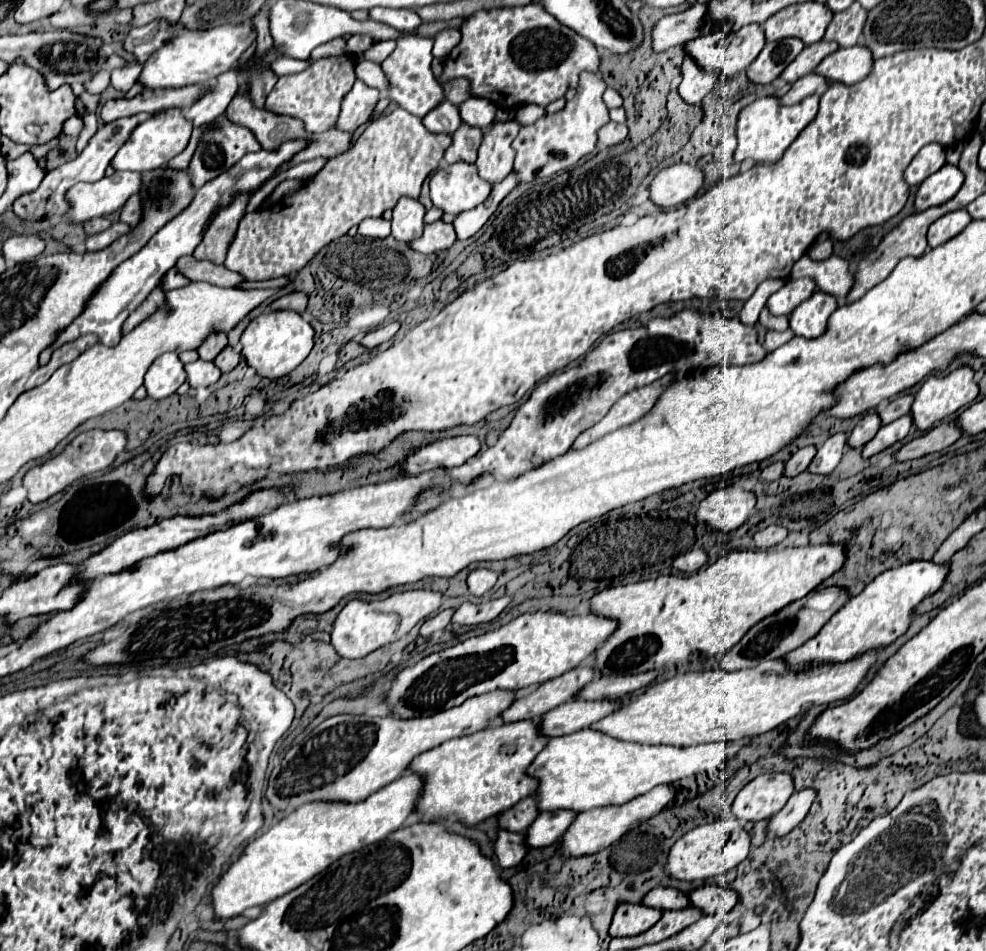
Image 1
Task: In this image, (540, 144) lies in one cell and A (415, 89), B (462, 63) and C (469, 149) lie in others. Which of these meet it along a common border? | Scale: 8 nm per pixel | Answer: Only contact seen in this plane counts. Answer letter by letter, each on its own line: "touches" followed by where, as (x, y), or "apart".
A: apart
B: touches (580, 75)
C: apart

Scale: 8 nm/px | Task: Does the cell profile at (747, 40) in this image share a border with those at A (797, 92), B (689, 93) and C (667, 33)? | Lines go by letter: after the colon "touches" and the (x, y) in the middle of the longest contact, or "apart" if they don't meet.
A: apart
B: touches (699, 66)
C: touches (695, 38)

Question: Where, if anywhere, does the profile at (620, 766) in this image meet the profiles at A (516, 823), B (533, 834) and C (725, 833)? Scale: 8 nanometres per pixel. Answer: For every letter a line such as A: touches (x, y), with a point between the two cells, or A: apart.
A: touches (537, 802)
B: touches (561, 808)
C: apart

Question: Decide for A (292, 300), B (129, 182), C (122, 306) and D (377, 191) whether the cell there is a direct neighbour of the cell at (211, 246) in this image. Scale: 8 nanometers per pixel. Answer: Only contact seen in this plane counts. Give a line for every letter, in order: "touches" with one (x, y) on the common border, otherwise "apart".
A: apart
B: apart
C: touches (231, 200)
D: touches (233, 238)

